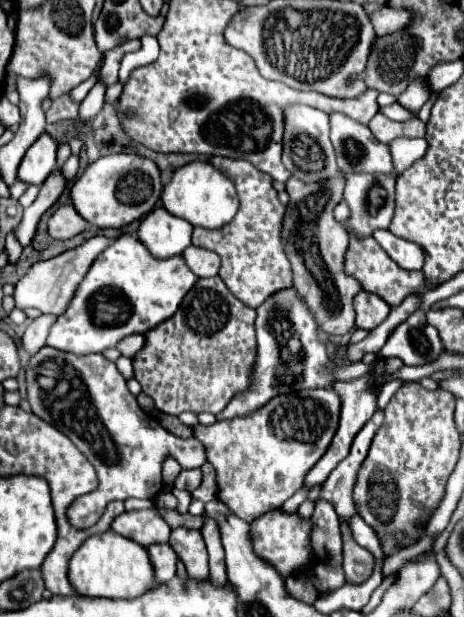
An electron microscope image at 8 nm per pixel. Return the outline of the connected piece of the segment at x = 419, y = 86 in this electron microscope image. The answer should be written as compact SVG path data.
M420 77L408 85L408 89L398 97L398 103L404 105L404 109L408 109L412 115L418 115L420 107L428 101L428 97L430 97L430 91L426 87L424 77Z

